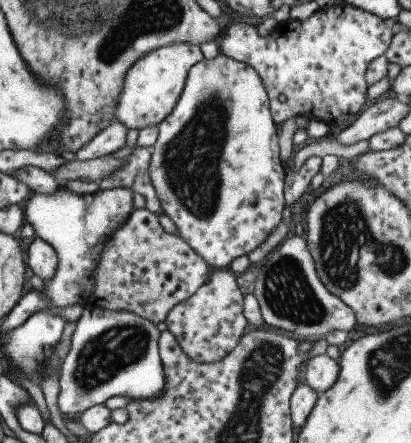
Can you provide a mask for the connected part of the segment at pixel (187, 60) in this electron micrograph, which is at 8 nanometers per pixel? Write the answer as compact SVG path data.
M170 44L148 52L126 72L120 102L116 106L115 120L127 129L140 130L159 125L174 110L182 94L188 71L200 60L204 60L202 50L193 44Z

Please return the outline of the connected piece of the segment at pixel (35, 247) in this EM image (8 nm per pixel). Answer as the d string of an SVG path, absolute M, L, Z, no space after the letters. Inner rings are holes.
M34 238L32 243L25 247L25 251L27 253L25 261L32 268L32 272L36 276L40 276L42 280L52 280L56 270L58 270L56 250L48 242Z

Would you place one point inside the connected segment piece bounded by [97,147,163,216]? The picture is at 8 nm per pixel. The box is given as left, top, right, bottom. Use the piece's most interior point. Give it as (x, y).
(134, 175)

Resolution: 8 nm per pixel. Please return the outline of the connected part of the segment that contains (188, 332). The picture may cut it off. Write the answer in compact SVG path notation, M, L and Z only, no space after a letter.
M228 268L210 272L208 282L200 286L188 300L180 302L166 316L167 330L180 343L180 348L192 362L215 365L226 358L244 336L251 325L244 316L244 296L236 283L237 275Z

